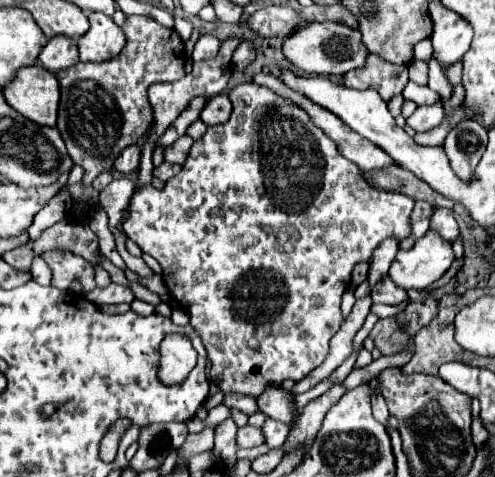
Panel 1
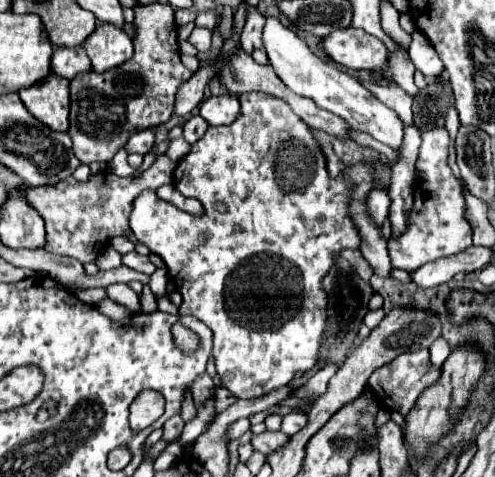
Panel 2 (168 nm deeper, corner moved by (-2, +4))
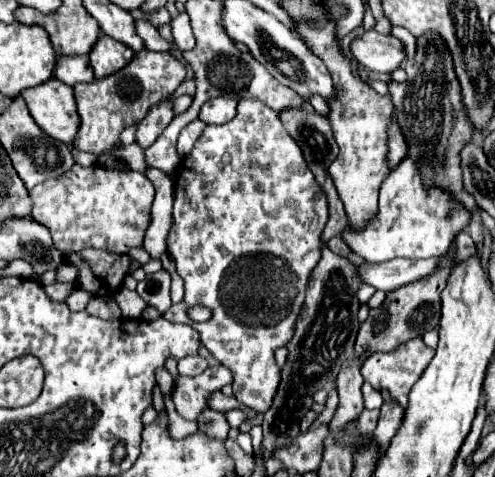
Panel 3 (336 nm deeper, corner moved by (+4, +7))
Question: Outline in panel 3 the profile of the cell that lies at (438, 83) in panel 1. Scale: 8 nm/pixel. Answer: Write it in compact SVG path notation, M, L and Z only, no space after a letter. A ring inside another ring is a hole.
M395 26L391 34L393 34L393 36L397 36L397 40L401 40L401 42L405 44L407 60L415 58L415 52L417 52L417 38L415 38L409 30L405 30L405 28L401 28L401 26Z

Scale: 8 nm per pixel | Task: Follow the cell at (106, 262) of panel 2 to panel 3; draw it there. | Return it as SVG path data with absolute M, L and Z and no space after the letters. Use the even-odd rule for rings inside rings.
M61 264L57 267L56 282L71 283L77 278L78 270L69 264Z

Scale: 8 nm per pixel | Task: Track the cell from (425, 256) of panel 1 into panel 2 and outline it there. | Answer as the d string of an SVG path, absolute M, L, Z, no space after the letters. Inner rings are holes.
M445 129L443 131L423 131L421 137L423 137L423 143L421 143L419 157L415 163L415 169L421 173L419 177L421 181L417 181L415 193L413 193L413 209L409 213L407 229L401 235L391 237L387 241L391 265L397 269L405 269L405 271L413 271L415 267L421 267L439 257L461 253L465 247L473 243L471 239L473 229L465 217L467 207L465 207L463 189L447 165L449 133Z

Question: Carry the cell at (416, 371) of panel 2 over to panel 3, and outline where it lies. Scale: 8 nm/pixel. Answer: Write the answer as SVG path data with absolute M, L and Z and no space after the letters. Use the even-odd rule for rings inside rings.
M417 338L417 340L409 340L409 342L401 344L397 350L393 350L389 354L373 354L369 360L365 360L361 374L365 376L365 382L369 382L375 390L387 390L399 406L407 406L409 390L421 378L425 366L431 362L433 356L435 356L435 350L427 348L423 344L423 340Z

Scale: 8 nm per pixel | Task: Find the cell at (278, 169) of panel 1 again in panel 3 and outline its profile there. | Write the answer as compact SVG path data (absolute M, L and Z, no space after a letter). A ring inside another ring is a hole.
M241 100L237 106L237 116L223 124L223 126L207 126L203 130L203 134L197 138L193 150L189 156L185 156L179 166L175 168L175 202L173 202L173 224L171 230L167 234L167 252L175 258L175 266L177 266L177 274L183 278L185 282L185 296L179 304L173 304L163 318L171 320L171 322L183 322L189 324L191 328L195 328L199 332L201 344L225 366L231 370L233 374L233 394L239 402L255 408L259 414L267 412L271 406L271 400L277 392L279 380L281 380L281 370L275 364L275 350L279 346L287 346L289 340L293 338L293 328L297 322L297 316L303 308L303 300L305 300L305 288L307 288L307 280L313 272L313 268L319 262L321 256L321 232L327 224L327 198L325 192L321 190L321 186L315 182L313 172L309 170L309 166L305 164L303 152L297 146L297 142L285 132L279 112L273 112L273 108L261 104L259 100ZM191 306L207 306L211 310L211 318L207 322L195 322L189 318L189 308Z

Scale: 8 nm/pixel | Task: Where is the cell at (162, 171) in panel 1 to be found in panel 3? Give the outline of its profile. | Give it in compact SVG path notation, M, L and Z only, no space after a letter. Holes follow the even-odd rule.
M75 164L71 170L61 174L55 180L45 180L29 190L29 198L33 200L33 220L47 226L53 238L55 248L61 254L69 252L81 252L85 248L97 248L107 250L113 254L125 254L129 248L141 248L145 230L151 224L151 204L153 204L155 188L151 180L141 172L119 172L119 170L107 170L97 164L93 166L79 166Z

